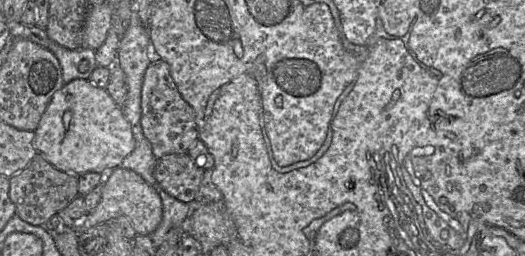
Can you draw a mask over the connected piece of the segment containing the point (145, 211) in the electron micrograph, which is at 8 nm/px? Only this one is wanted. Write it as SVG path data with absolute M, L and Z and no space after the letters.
M117 167L103 185L102 197L97 207L73 228L79 235L91 227L108 222L117 217L127 217L137 234L151 235L161 224L163 217L162 200L157 189L149 185L139 174L131 169Z

